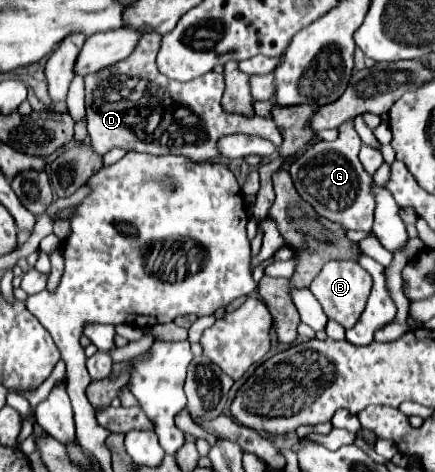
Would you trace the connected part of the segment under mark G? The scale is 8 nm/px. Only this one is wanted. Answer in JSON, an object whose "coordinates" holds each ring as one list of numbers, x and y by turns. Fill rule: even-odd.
{"coordinates":[[350,121,340,127,336,141,314,145,304,155,300,155,290,165,290,175,298,195,308,201,320,217,326,217,344,229,370,233,374,219,374,197,370,193,370,175,358,161,360,145,362,141,354,131,354,123]]}

